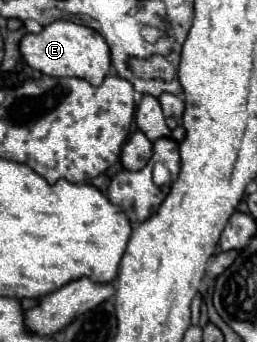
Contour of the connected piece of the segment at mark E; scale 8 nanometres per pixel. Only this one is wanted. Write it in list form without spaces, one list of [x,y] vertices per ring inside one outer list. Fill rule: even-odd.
[[[54,21],[40,33],[26,33],[20,41],[20,53],[34,71],[50,77],[80,77],[92,85],[100,85],[110,71],[110,49],[104,37],[94,29],[72,21]]]

